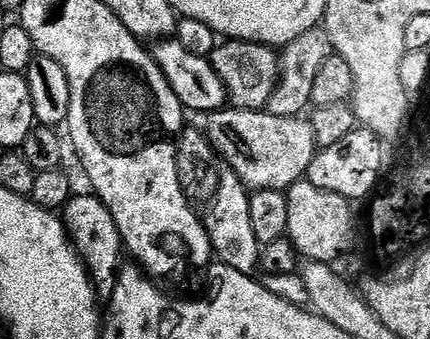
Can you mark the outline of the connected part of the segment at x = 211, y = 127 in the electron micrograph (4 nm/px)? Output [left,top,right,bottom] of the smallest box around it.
[205,106,320,193]

